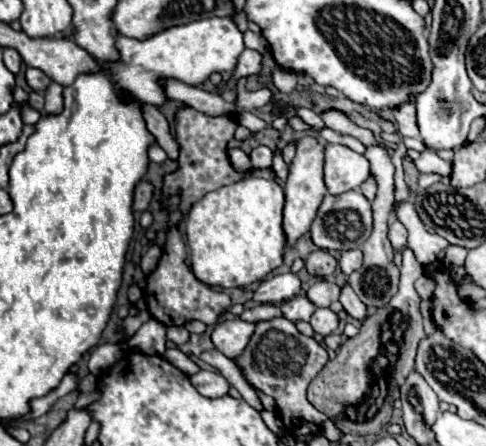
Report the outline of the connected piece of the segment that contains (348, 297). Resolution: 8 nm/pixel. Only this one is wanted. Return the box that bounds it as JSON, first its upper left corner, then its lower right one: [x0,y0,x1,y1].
[340,284,368,320]

